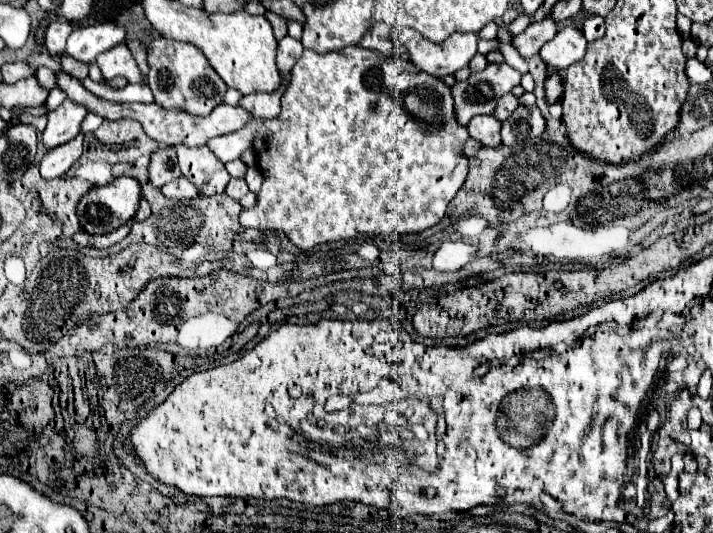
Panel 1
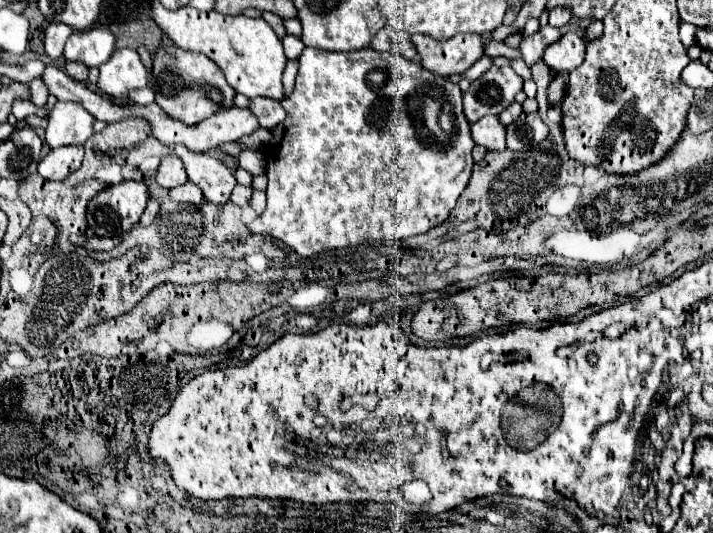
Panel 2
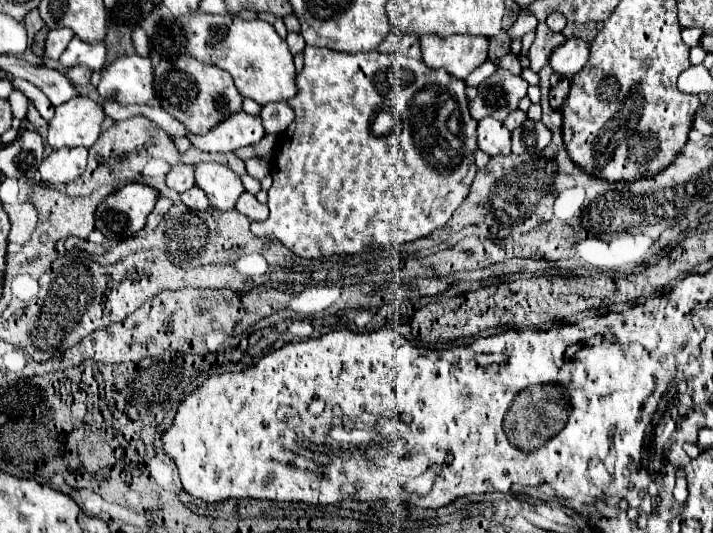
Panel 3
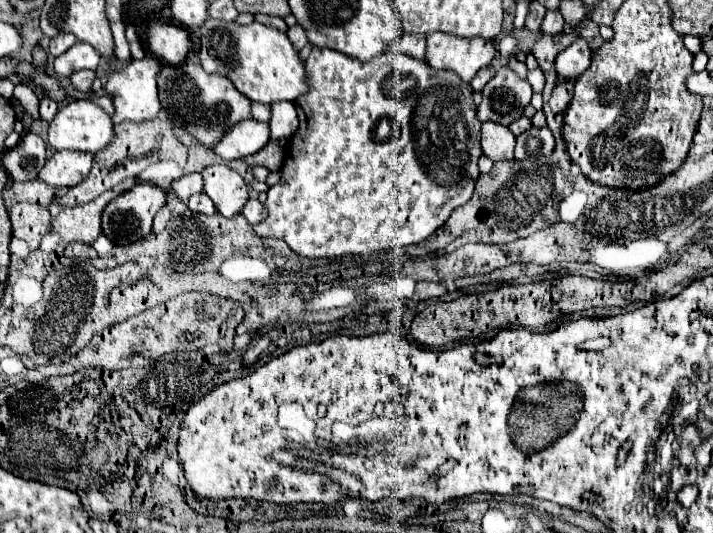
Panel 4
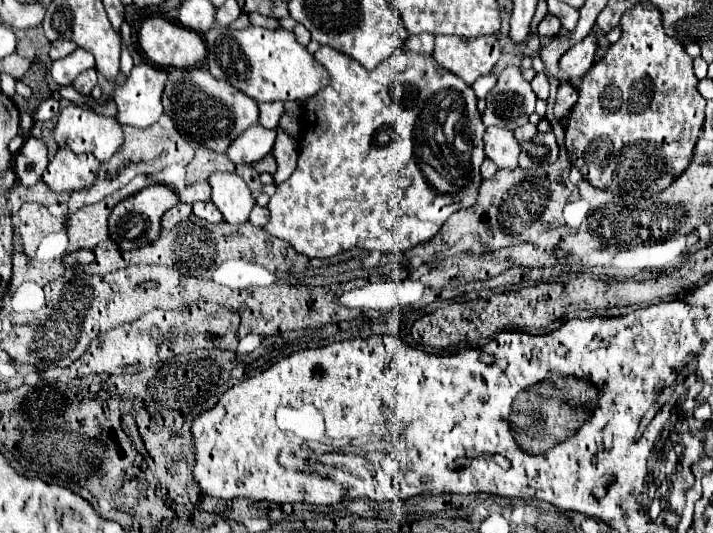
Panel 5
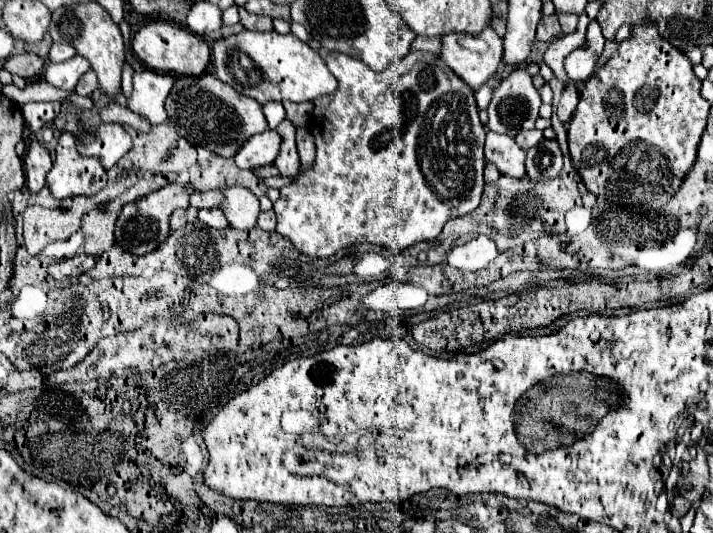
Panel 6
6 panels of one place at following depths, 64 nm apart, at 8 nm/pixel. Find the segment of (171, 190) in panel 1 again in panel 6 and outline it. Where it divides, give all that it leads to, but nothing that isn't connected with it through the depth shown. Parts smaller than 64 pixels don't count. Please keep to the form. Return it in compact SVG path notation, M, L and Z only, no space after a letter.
M218 208L200 210L198 212L198 220L204 222L206 226L212 226L212 228L228 228L228 220L226 220L224 212L220 212Z

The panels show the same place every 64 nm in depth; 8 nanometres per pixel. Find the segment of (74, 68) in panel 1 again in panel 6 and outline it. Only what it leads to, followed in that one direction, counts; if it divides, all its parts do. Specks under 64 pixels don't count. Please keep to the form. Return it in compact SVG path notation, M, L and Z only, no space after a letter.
M88 70L82 78L80 78L80 84L76 86L76 94L80 96L92 96L92 92L98 88L98 78L92 70Z

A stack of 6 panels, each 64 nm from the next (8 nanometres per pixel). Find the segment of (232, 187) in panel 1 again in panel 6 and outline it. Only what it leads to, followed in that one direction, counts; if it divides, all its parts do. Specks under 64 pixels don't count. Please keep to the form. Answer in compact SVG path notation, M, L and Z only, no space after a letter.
M272 210L260 212L260 216L258 216L258 228L266 230L266 232L274 232L276 230L276 214Z

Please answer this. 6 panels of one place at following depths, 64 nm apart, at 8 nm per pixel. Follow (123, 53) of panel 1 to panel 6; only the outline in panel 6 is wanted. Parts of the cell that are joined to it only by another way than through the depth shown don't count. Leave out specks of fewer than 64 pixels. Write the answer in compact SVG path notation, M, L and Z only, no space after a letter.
M144 70L134 74L134 90L128 108L140 116L146 116L152 124L166 120L164 100L172 90L174 78L170 74L160 74L154 70Z

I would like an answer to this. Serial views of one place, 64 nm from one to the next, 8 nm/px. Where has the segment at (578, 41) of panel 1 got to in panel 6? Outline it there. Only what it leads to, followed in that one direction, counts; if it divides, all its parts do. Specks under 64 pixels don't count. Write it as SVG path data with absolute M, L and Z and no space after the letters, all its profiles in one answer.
M592 20L588 24L586 30L586 42L584 46L576 48L566 60L564 60L564 68L570 76L572 82L586 82L592 72L596 72L596 64L602 56L604 50L604 36L602 36L602 28L596 20Z

